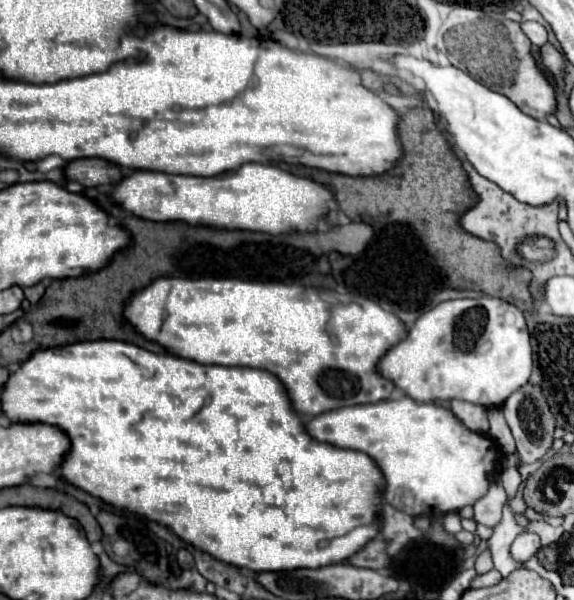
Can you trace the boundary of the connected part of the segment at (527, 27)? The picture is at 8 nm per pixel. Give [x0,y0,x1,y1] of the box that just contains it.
[522,22,548,46]

